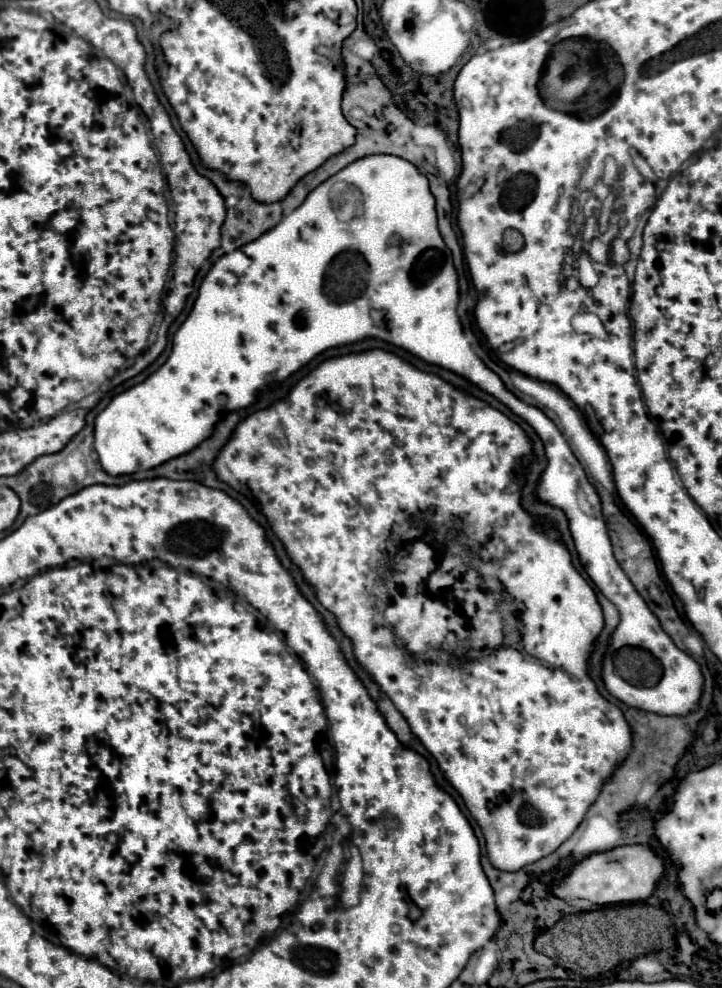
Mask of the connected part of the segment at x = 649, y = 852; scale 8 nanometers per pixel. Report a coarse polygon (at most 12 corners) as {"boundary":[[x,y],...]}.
{"boundary":[[649,846],[591,854],[553,894],[593,904],[647,900],[665,876]]}

